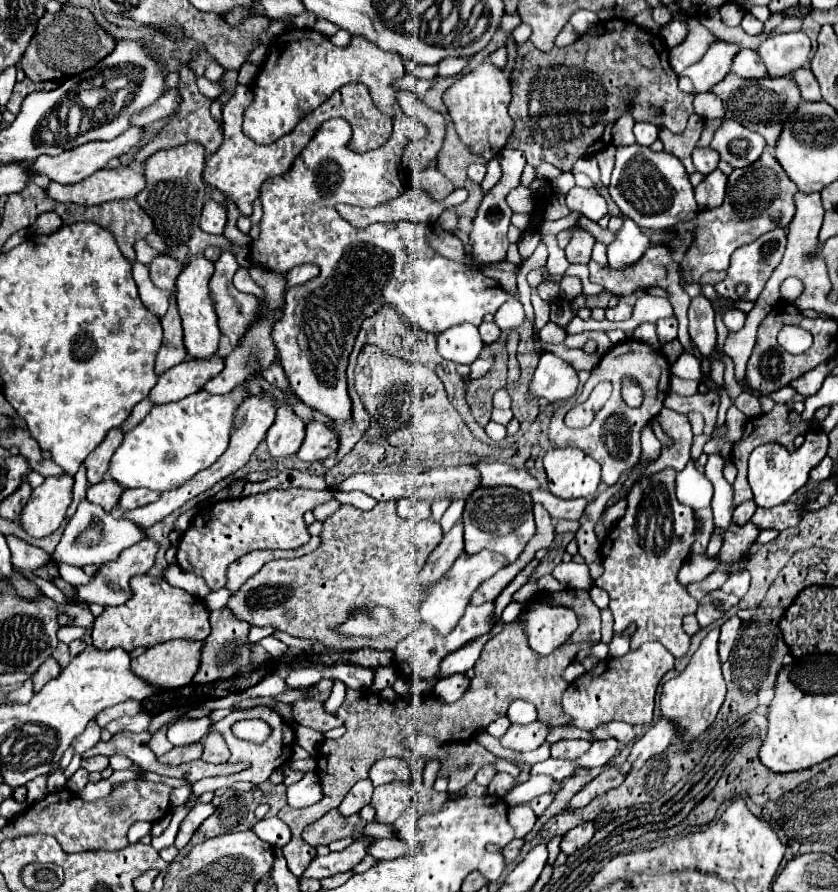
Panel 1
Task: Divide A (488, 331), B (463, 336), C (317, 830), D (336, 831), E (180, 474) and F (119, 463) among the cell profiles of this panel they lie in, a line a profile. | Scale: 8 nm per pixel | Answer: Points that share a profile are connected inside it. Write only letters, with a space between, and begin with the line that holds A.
A
B
C D
E F

